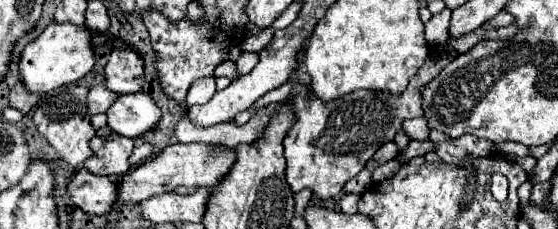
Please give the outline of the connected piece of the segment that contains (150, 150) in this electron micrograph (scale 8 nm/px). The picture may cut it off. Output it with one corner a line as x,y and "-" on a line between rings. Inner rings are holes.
141,142
141,144
137,144
137,146
133,148
133,154
131,154
129,162
131,162
131,166
135,166
135,164
139,164
139,162
151,160
153,156
155,156
155,146
149,144
149,142

